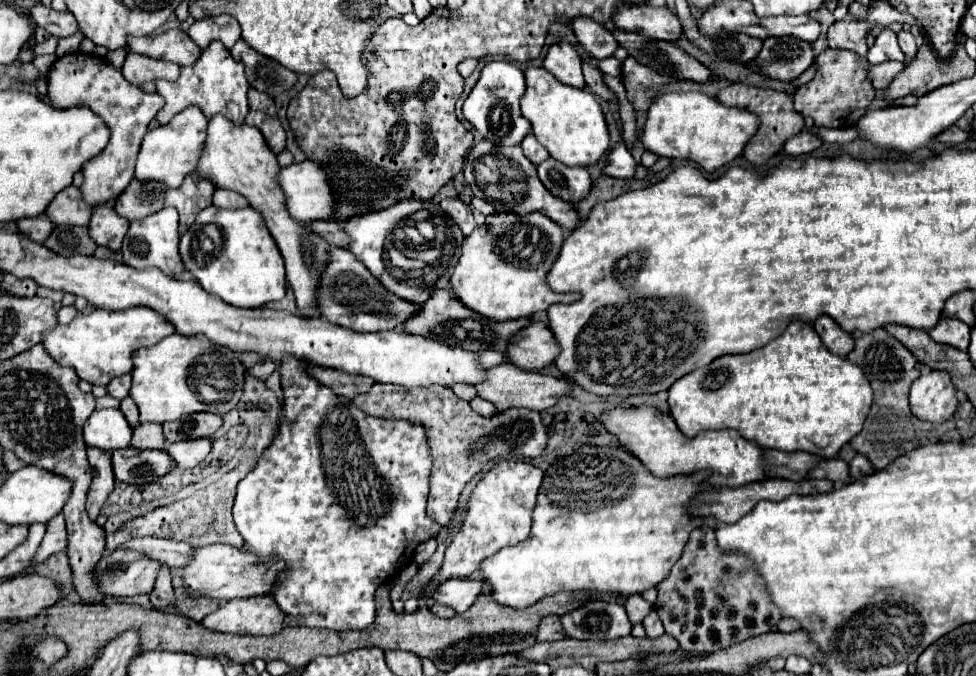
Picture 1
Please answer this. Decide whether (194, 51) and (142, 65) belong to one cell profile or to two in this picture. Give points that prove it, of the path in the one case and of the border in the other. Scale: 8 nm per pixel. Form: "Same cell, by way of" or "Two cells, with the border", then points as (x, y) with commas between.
Two cells, with the border (129, 51), (134, 51), (138, 54), (145, 54), (155, 59), (169, 60), (170, 62), (175, 62), (176, 64), (178, 64), (178, 66), (181, 67)

